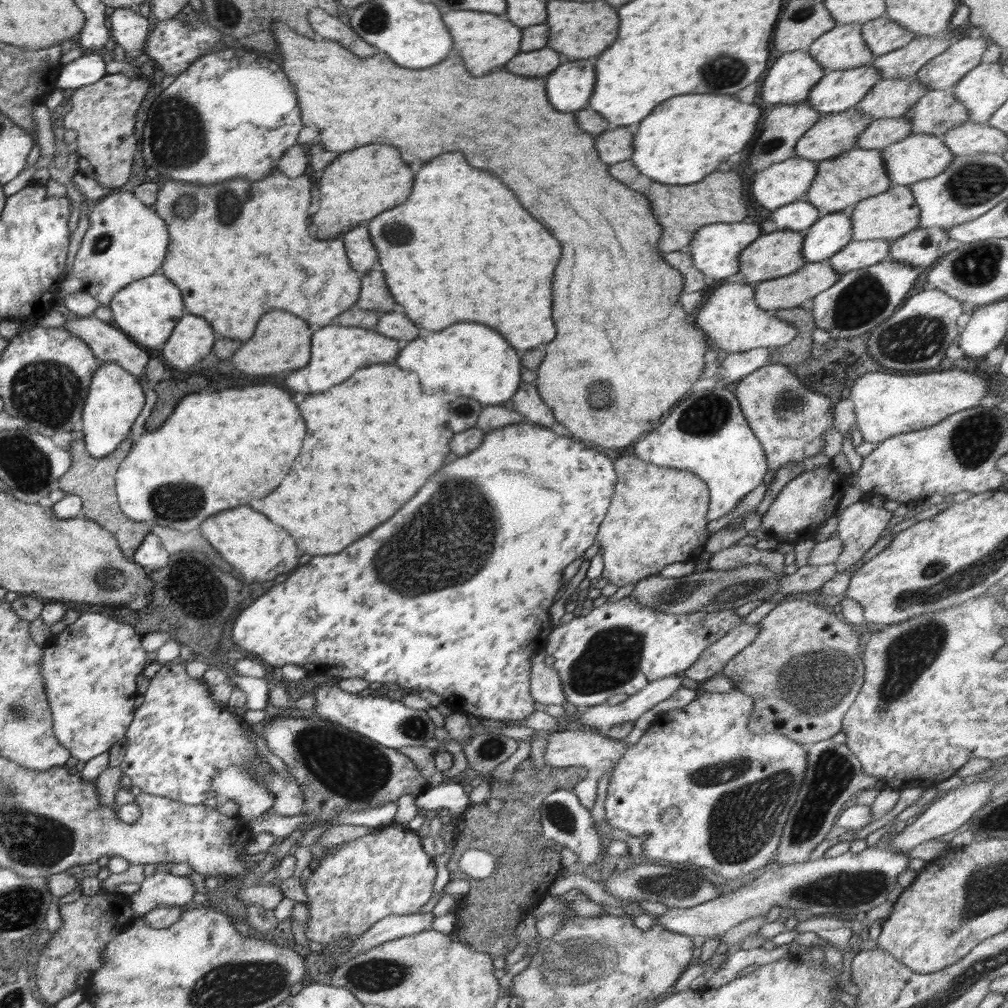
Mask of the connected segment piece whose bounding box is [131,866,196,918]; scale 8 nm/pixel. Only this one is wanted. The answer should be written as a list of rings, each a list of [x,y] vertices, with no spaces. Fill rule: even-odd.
[[[165,866],[145,877],[140,890],[131,896],[132,909],[141,918],[162,905],[183,906],[193,903],[196,890],[188,877],[172,875]]]

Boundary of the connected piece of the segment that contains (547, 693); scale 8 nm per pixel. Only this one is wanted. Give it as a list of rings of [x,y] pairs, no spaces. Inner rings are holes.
[[[542,649],[531,656],[529,687],[532,698],[540,704],[564,704],[567,702],[557,670],[544,663],[547,652]]]

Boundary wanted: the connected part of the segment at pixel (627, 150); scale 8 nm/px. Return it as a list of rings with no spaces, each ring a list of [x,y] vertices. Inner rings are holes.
[[[636,128],[606,129],[596,138],[596,150],[602,162],[616,164],[631,158],[634,152],[634,130]]]

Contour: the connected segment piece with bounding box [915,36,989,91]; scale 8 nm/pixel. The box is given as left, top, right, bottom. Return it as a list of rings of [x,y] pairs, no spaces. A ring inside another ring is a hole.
[[[960,38],[940,55],[929,60],[915,74],[915,77],[931,90],[946,90],[980,64],[983,52],[988,48],[988,40]]]

